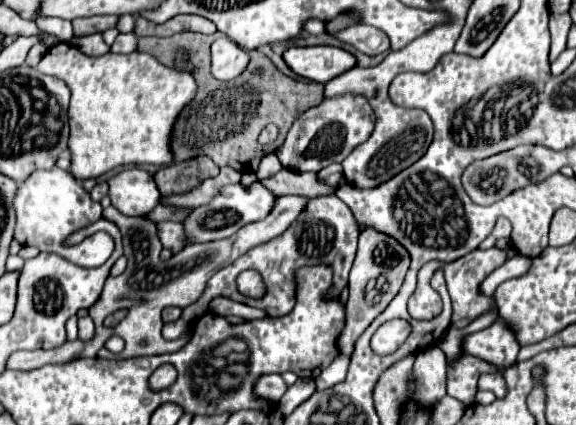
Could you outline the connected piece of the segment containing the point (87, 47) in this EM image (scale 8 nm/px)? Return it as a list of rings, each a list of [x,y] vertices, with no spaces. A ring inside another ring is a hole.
[[[101,32],[83,36],[83,38],[73,38],[71,40],[71,46],[75,46],[77,50],[81,50],[87,56],[103,56],[103,54],[109,52],[109,46],[103,42]]]

